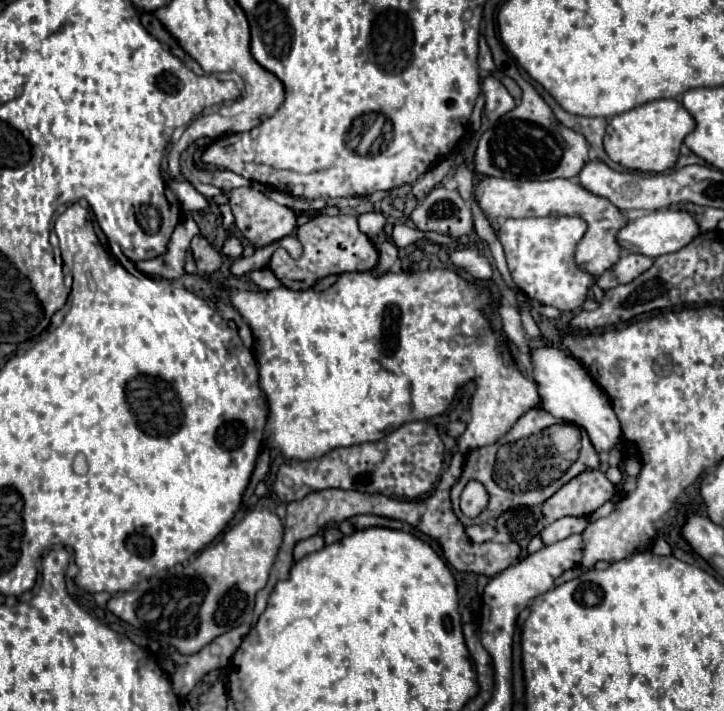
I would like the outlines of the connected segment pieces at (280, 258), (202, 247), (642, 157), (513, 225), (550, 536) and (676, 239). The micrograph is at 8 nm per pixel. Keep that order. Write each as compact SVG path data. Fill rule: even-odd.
M315 216L309 222L297 226L297 240L303 246L301 258L291 258L285 248L277 248L271 256L269 268L273 274L281 280L283 286L291 290L307 290L311 288L319 278L331 276L331 274L343 274L343 272L367 272L373 270L379 262L379 254L375 244L371 244L369 236L365 236L355 216ZM307 224L315 224L307 230Z
M203 234L193 236L191 240L191 250L193 250L193 258L199 266L199 272L203 274L213 274L219 270L221 266L221 256L219 252L207 242L207 238Z
M653 100L615 116L603 138L609 158L623 168L639 172L665 172L675 166L683 138L695 130L693 116L677 100Z
M579 216L559 218L509 218L501 224L497 236L505 248L505 258L515 286L541 304L555 306L561 312L581 312L595 276L581 270L575 260L575 248L581 242L587 224Z
M567 516L567 518L559 518L553 524L545 526L545 530L541 532L541 538L545 544L555 544L555 542L565 540L567 536L571 536L575 532L583 532L585 528L587 528L587 518Z
M663 210L663 212L655 212L655 214L641 216L637 220L627 222L627 226L621 228L617 240L629 252L637 252L637 254L657 258L657 256L671 254L671 252L677 252L679 248L687 246L697 234L699 234L699 224L695 222L695 218L689 212L685 212L685 210Z

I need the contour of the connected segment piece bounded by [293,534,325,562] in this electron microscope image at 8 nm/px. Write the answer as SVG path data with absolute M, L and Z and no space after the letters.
M321 534L311 536L311 538L305 538L305 540L301 540L301 542L295 544L293 558L295 558L295 562L299 562L303 556L307 556L307 554L311 554L311 552L317 552L317 550L323 548L323 546L325 546L325 540L323 540Z

